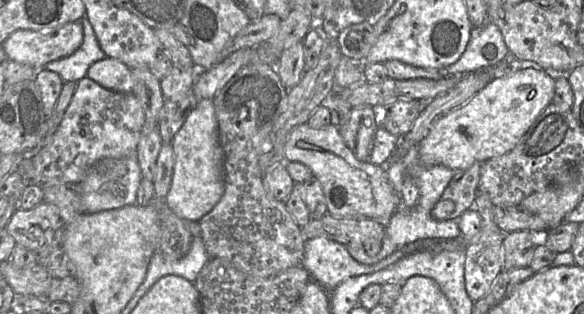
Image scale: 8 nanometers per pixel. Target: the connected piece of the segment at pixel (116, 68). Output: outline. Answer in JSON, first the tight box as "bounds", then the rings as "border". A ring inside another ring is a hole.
{"bounds":[86,57,133,94],"border":[[[106,57],[93,63],[86,76],[114,92],[130,94],[133,90],[132,69],[113,58]]]}

